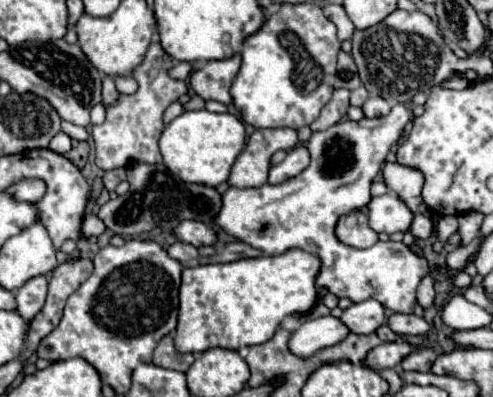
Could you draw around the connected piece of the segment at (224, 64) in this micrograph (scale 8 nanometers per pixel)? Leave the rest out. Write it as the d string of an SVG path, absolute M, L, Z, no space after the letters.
M233 55L229 59L219 59L219 61L207 61L203 67L195 69L189 77L189 87L193 89L195 95L201 99L209 101L221 101L225 105L231 103L229 87L239 71L241 65L241 55Z

